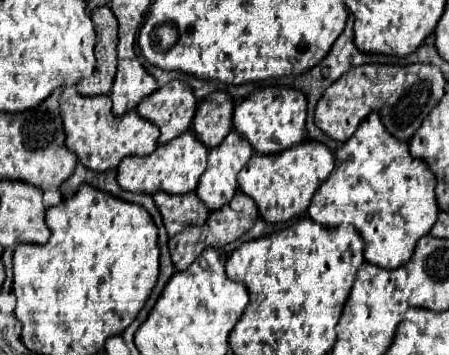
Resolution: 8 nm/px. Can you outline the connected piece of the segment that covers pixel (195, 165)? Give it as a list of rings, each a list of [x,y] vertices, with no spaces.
[[[193,131],[183,133],[181,137],[169,141],[169,145],[159,145],[147,157],[125,157],[117,167],[117,183],[125,191],[133,193],[171,193],[171,195],[185,195],[197,189],[199,177],[207,167],[207,147],[197,139]]]

